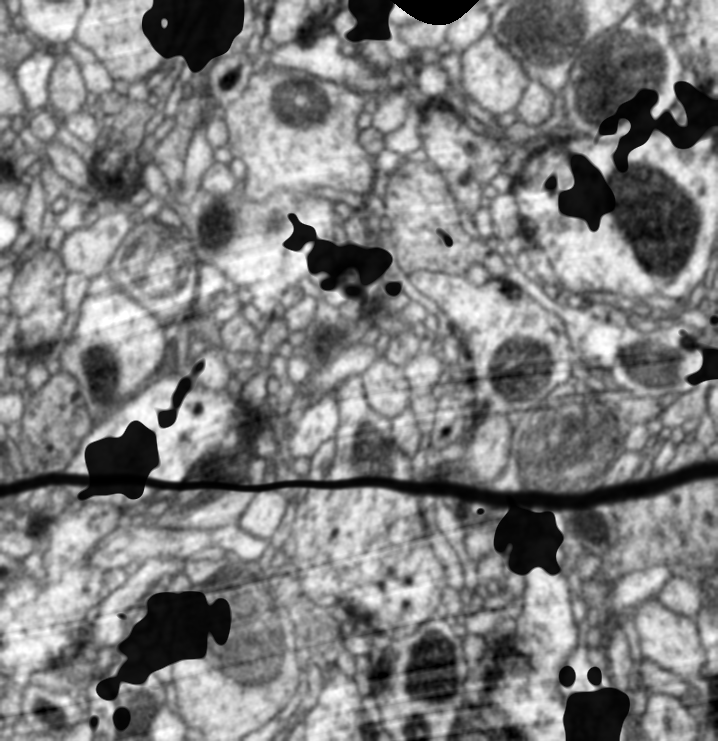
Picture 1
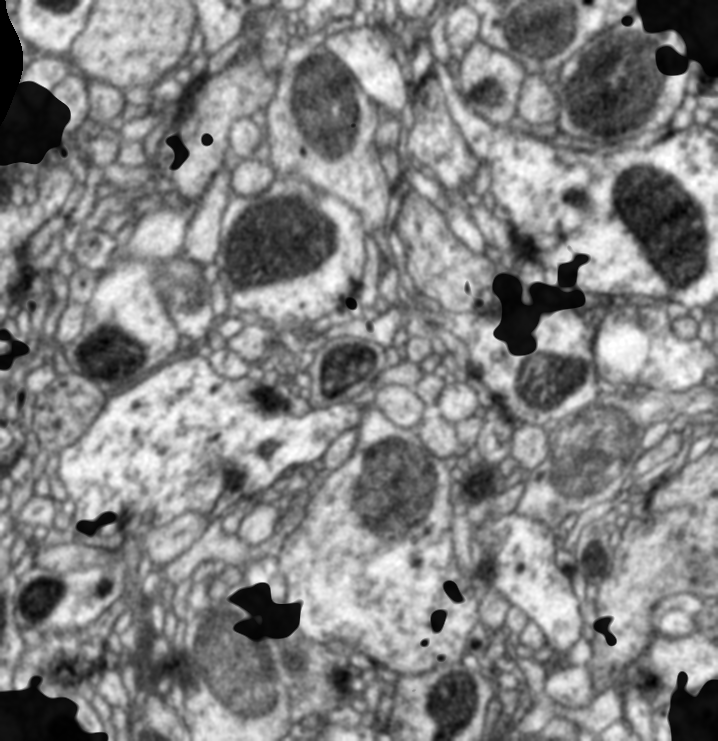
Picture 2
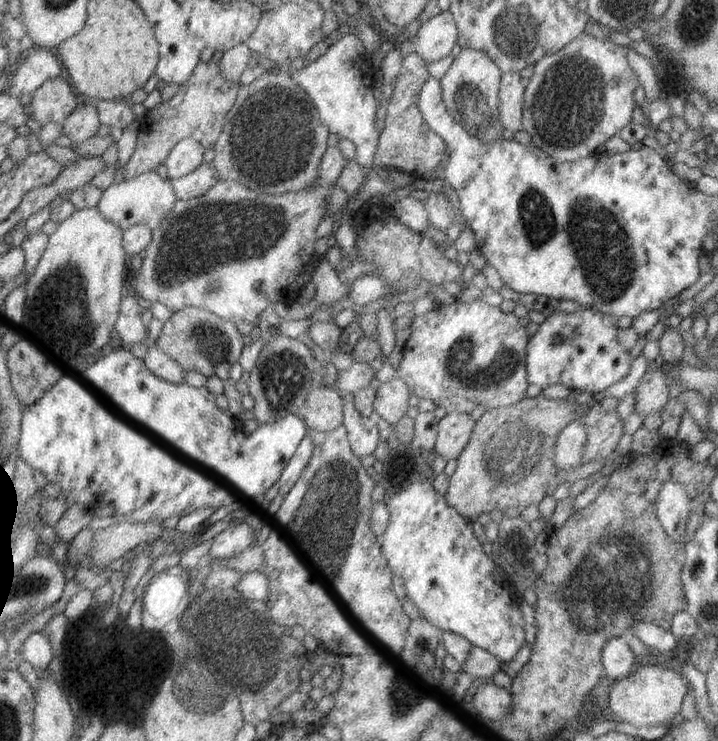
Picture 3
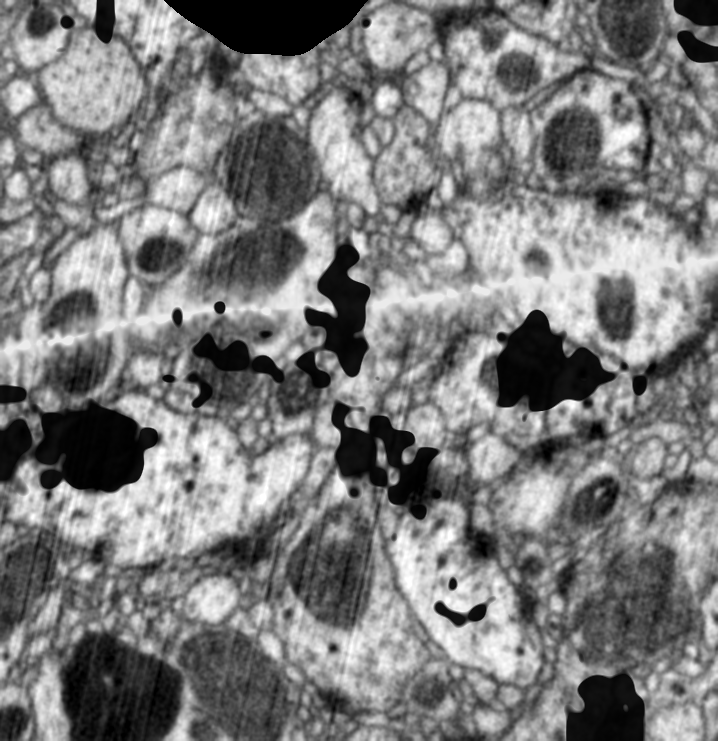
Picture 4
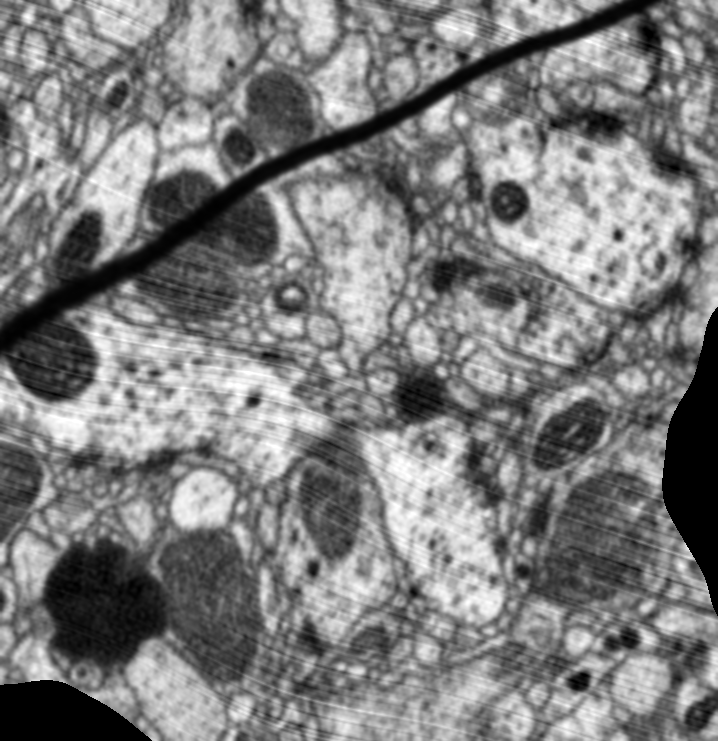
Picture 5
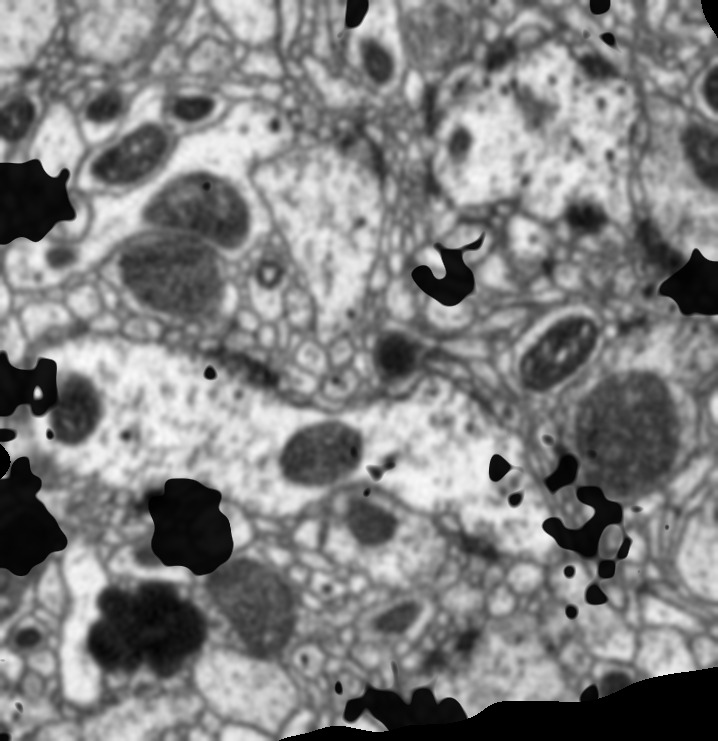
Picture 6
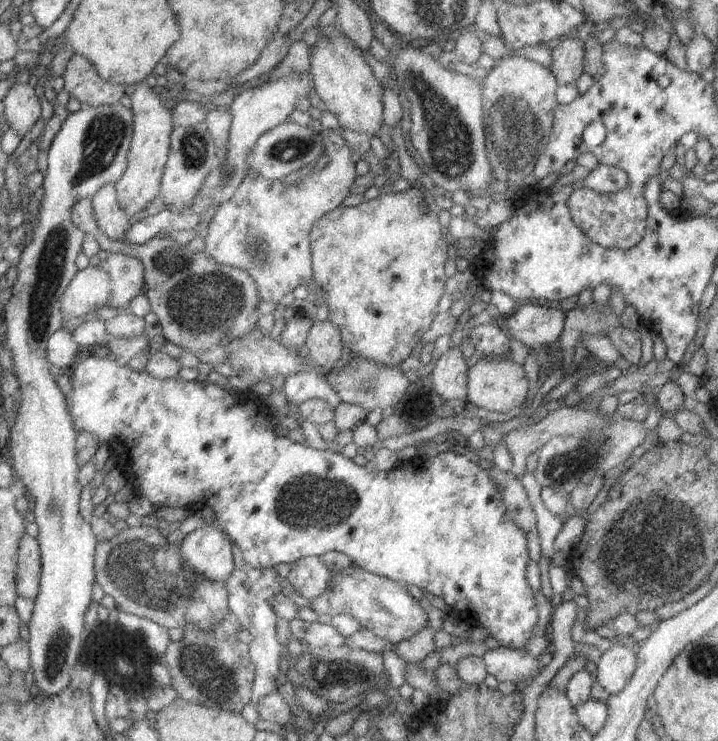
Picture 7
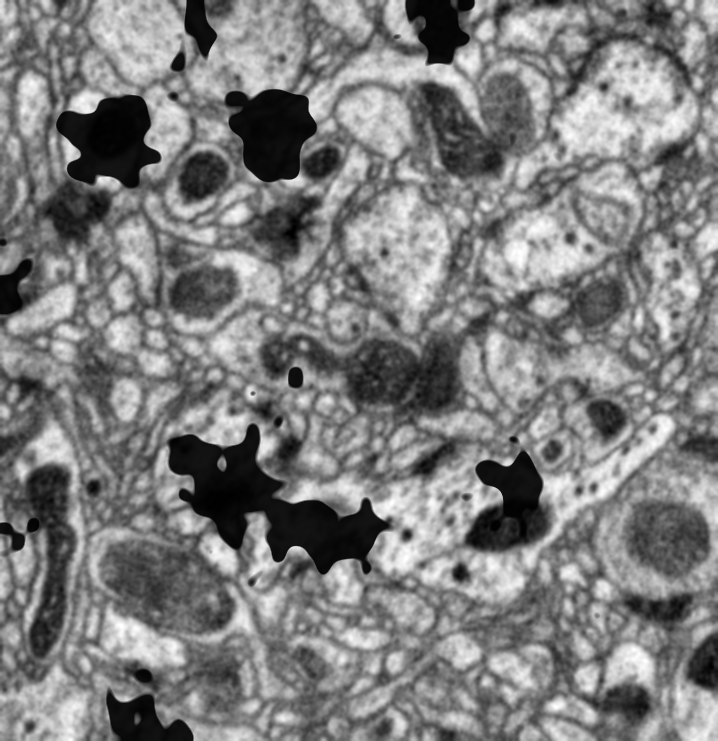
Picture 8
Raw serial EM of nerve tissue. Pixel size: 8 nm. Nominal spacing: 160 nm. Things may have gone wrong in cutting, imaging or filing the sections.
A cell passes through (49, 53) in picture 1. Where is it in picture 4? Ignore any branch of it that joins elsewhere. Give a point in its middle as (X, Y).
(17, 94)

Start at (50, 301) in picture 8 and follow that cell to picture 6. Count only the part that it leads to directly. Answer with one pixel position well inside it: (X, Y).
(208, 198)

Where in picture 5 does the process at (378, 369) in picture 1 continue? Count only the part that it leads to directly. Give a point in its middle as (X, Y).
(324, 332)

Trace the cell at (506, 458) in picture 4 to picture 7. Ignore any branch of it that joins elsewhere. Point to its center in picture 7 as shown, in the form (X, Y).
(498, 386)

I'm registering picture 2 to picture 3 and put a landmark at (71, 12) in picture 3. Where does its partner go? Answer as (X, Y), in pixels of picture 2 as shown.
(86, 3)

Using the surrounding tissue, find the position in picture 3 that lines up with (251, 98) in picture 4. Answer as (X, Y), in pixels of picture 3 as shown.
(259, 65)

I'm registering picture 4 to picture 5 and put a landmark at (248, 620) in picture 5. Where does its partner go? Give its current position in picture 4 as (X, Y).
(272, 689)

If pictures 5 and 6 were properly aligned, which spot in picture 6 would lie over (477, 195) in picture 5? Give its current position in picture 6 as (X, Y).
(431, 144)

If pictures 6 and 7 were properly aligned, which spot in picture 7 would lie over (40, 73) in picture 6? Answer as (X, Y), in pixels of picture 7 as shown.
(136, 90)

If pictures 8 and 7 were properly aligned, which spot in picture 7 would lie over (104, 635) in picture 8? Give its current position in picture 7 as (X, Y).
(113, 634)

